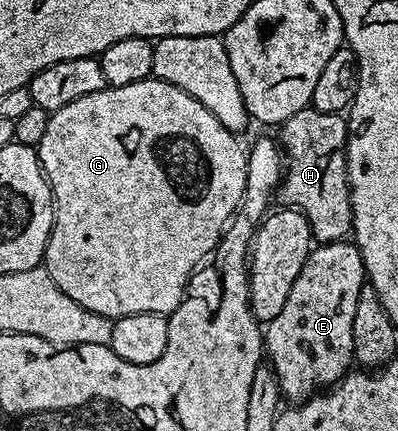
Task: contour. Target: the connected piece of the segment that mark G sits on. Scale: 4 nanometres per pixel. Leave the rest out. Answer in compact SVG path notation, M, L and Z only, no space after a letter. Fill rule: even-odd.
M150 79L139 83L127 83L127 87L106 87L95 91L95 95L83 95L75 103L67 103L59 111L49 114L47 131L43 141L36 147L37 157L41 160L41 169L49 180L53 192L53 229L49 233L49 242L45 248L43 268L55 279L55 283L75 303L87 307L104 317L119 318L140 313L164 313L171 315L181 306L181 300L187 295L189 276L201 260L208 258L221 241L225 226L241 203L247 179L247 149L240 145L238 138L203 103L191 99L187 91L179 91L166 81Z

